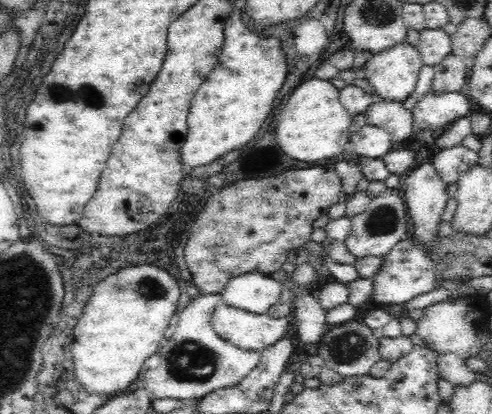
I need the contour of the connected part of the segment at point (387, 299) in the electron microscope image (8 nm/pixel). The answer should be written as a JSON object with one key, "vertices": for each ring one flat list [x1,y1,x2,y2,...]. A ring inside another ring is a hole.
{"vertices":[[407,236,400,239,395,247,383,257,383,263,380,269,376,271,373,277,373,294,371,297,372,302,384,305,398,305,428,293,434,290,438,285,437,283,437,269,435,263,429,259,427,251,421,246,416,245,412,237]]}

